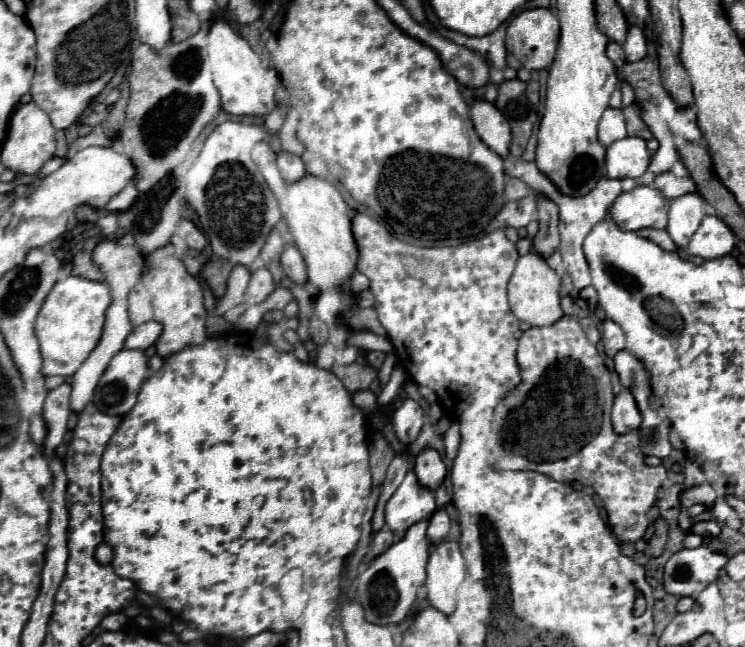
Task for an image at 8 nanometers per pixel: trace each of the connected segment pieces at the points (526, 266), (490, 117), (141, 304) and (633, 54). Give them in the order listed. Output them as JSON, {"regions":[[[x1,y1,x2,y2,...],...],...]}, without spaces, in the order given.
{"regions":[[[528,253,518,259,514,275,508,283,508,299,510,299,512,313,528,325,536,325,536,327,552,325,564,315,560,307,560,277,536,253]],[[476,99,470,105,470,117,478,137,500,157,506,157,510,147,510,125,502,111,494,103]],[[132,291,128,295,128,313,132,325,142,325,152,319,152,301,150,295,144,291]],[[630,27,628,29,624,51,626,51,626,61,640,61,640,59,646,57,646,53,648,53,646,37,644,37,640,27]]]}

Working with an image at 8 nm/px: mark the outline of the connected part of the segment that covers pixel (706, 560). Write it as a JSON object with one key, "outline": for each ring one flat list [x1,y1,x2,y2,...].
{"outline":[[704,545,674,553,664,567,664,587,672,595,696,597,708,585,716,583,728,555,716,553]]}

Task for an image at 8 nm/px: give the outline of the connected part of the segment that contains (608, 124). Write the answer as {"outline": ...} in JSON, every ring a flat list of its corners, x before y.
{"outline":[[612,107,606,109,598,125,598,141,604,147,608,147,614,141,624,139,624,137,626,137,626,123,624,123,622,109,612,109]]}

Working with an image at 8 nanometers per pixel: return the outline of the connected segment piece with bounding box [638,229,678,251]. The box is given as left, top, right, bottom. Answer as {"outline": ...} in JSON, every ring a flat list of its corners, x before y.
{"outline":[[640,229,638,235,656,243,656,245,660,245,664,251,678,251,676,243,670,239,670,235,664,229]]}

